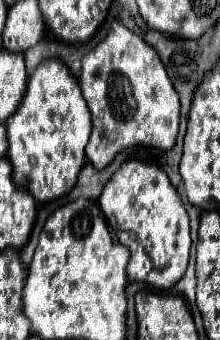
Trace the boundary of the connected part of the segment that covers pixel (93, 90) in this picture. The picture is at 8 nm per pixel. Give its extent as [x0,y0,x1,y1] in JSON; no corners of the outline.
[79,20,179,170]

